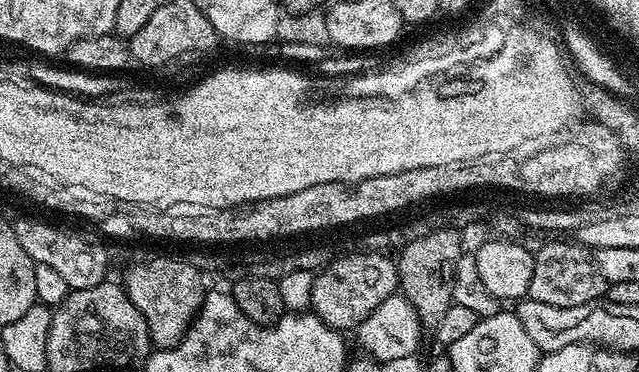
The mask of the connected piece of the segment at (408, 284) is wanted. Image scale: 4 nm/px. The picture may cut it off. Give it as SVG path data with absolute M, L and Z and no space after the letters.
M454 228L436 229L428 232L426 236L412 240L402 247L397 255L400 293L414 305L423 327L436 327L450 306L454 305L452 288L456 276L456 264L464 253L462 238L457 233L459 231Z

